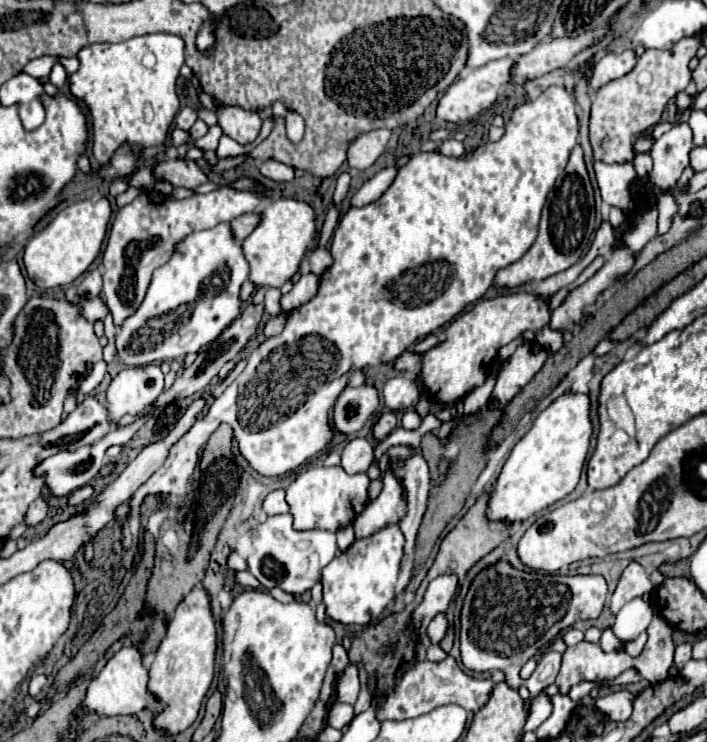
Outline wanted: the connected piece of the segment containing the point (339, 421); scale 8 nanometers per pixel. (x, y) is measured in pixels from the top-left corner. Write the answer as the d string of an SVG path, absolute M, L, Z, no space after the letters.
M371 383L359 387L345 387L335 401L331 421L333 431L343 435L355 435L371 419L379 407L377 389Z

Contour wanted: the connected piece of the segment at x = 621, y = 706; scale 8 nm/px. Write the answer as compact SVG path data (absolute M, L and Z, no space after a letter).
M619 689L619 691L613 691L605 697L597 697L595 707L601 713L605 713L611 721L627 721L627 717L633 711L633 699L635 699L633 693Z

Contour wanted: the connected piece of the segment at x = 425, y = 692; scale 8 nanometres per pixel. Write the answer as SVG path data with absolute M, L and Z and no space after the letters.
M451 655L441 663L431 663L431 661L415 663L403 675L399 685L389 693L385 703L377 709L375 717L377 717L377 721L411 719L411 717L419 717L423 713L429 713L431 709L435 709L439 705L447 705L447 703L457 703L463 709L475 713L489 701L489 693L491 693L493 685L495 683L491 679L475 679L475 677L465 675L457 667L457 663L455 663L455 659Z

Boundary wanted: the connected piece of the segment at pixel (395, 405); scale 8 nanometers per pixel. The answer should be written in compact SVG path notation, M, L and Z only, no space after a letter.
M397 375L385 383L383 399L385 399L385 407L391 411L411 409L419 399L419 385L411 377Z

